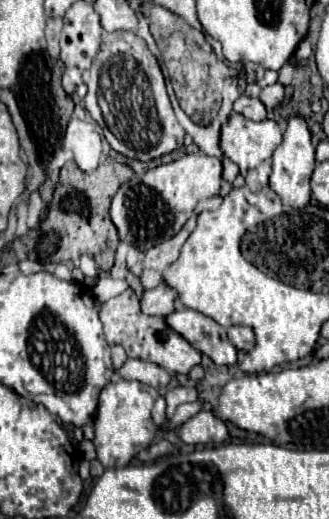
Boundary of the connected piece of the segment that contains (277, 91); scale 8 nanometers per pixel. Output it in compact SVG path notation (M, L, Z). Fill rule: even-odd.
M276 82L276 84L272 84L272 86L266 86L266 88L262 90L262 94L260 94L260 100L264 102L264 106L266 106L268 110L276 108L276 106L282 102L282 98L284 98L284 86L282 86L280 82Z

